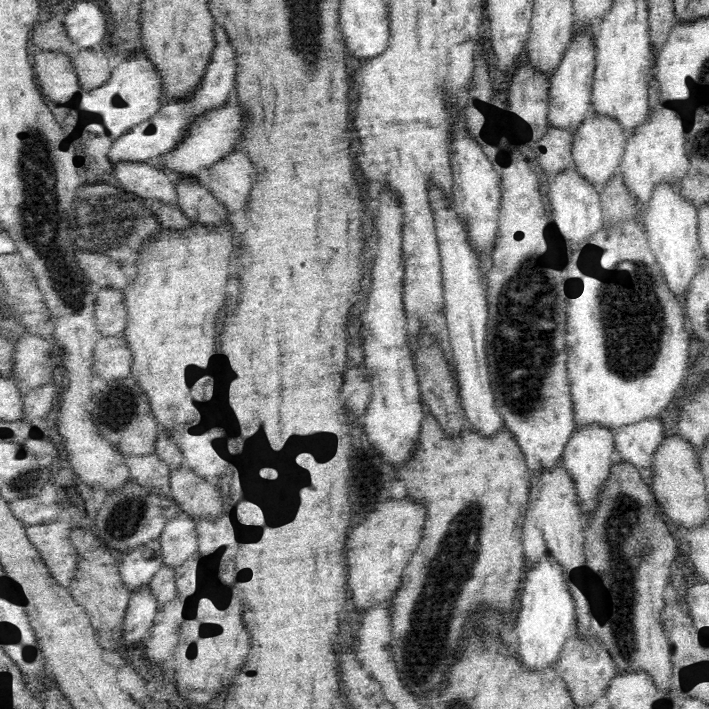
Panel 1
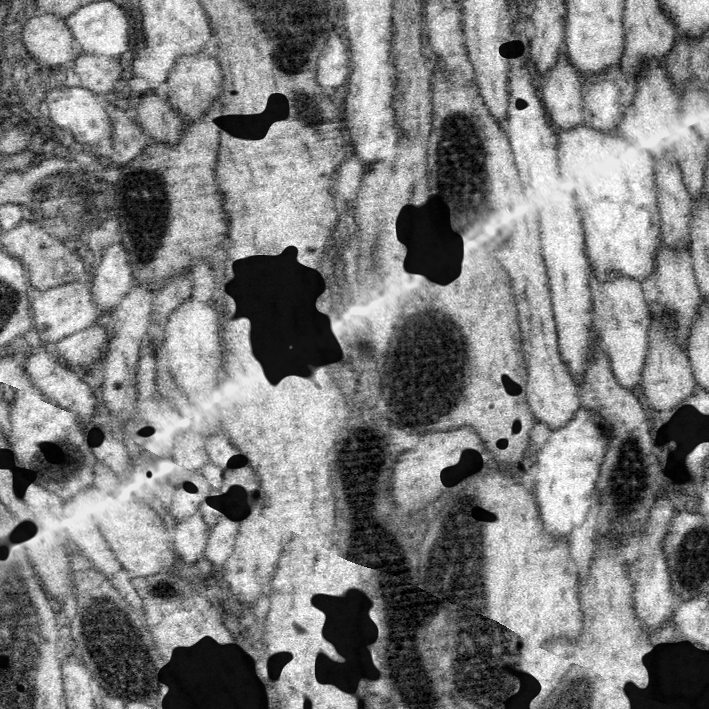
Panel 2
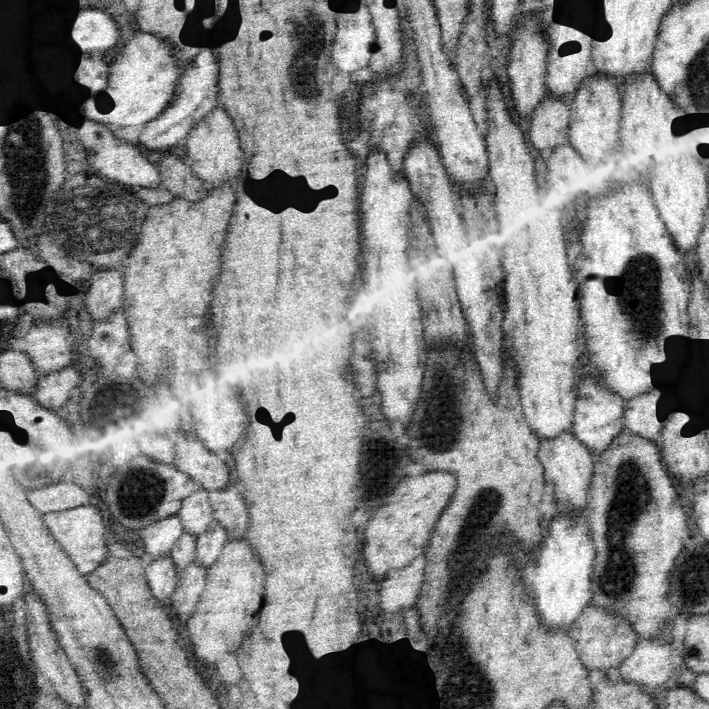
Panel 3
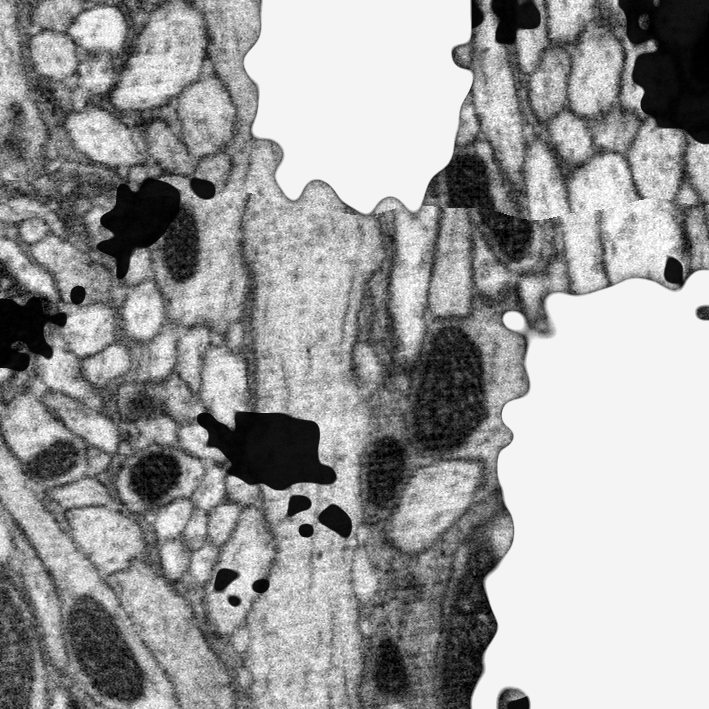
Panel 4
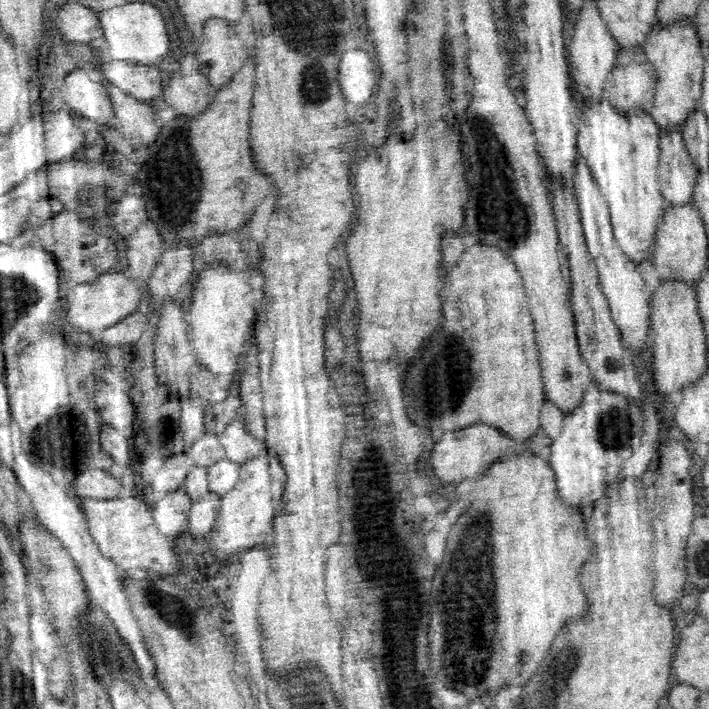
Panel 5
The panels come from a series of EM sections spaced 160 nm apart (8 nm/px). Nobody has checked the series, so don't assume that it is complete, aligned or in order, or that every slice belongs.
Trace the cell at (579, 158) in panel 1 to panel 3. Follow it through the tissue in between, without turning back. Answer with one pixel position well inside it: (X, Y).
(596, 106)

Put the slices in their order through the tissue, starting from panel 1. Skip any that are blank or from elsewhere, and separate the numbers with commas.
1, 3, 4, 2, 5

